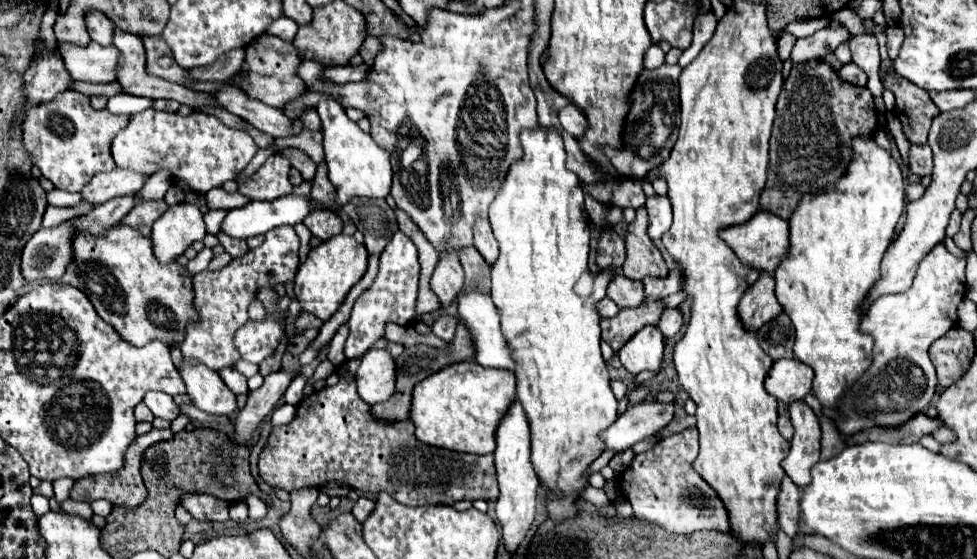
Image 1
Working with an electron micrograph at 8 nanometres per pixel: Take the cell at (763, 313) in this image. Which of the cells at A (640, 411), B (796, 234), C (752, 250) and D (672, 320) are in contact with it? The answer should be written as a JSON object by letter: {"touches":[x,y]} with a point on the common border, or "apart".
{"A":"apart","B":{"touches":[775,294]},"C":{"touches":[768,272]},"D":"apart"}

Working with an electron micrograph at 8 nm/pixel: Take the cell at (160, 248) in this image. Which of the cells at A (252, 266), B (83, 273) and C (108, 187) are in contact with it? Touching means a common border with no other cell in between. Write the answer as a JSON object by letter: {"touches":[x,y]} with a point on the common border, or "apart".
{"A":"apart","B":{"touches":[155,254]},"C":"apart"}

